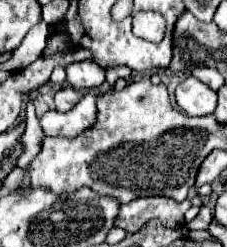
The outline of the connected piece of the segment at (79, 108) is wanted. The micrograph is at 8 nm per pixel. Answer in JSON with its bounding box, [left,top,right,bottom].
[41,94,97,138]

